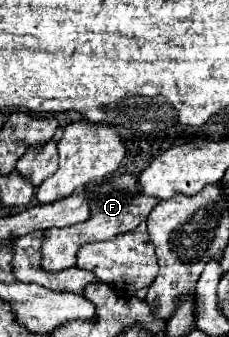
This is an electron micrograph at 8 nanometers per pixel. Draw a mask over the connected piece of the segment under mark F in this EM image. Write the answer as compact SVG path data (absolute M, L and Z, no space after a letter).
M118 174L112 176L100 184L86 186L86 192L90 194L90 206L92 216L90 220L82 224L72 224L68 228L50 228L44 232L44 244L42 244L42 268L48 270L62 270L62 268L75 267L77 265L77 252L82 244L98 242L98 240L110 240L114 236L120 236L124 232L132 232L142 222L148 220L152 208L156 206L156 200L152 196L138 196L138 182L130 174Z

